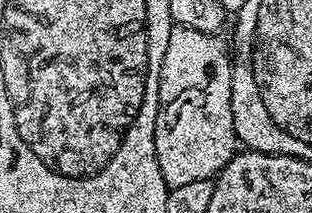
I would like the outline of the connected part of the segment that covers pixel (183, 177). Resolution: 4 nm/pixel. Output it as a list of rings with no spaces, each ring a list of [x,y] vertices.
[[[172,25],[169,32],[169,48],[165,48],[165,60],[161,64],[161,76],[159,77],[159,111],[155,121],[155,155],[157,164],[161,168],[161,176],[165,180],[168,191],[181,188],[185,184],[197,184],[197,180],[211,180],[216,174],[222,172],[225,164],[237,152],[237,139],[233,128],[233,112],[231,108],[231,64],[232,55],[229,53],[229,46],[222,42],[219,34],[206,34],[197,32],[197,28],[185,28],[184,26]]]

